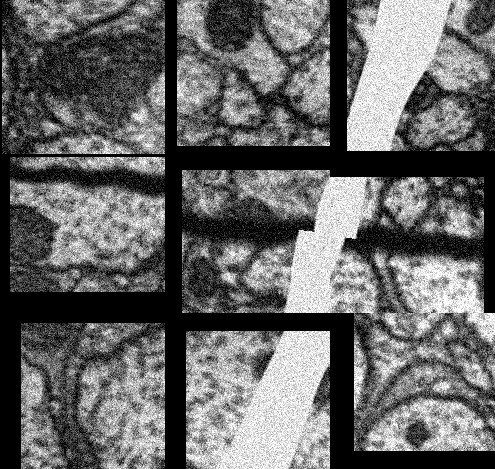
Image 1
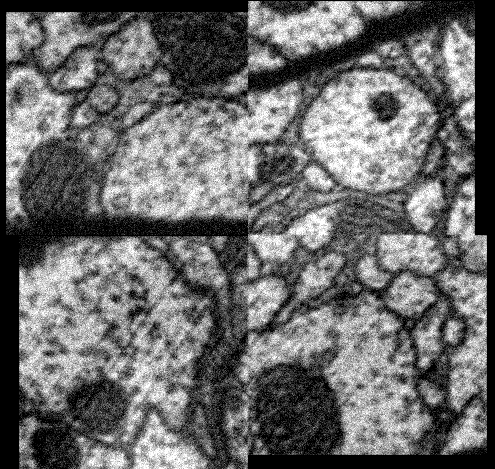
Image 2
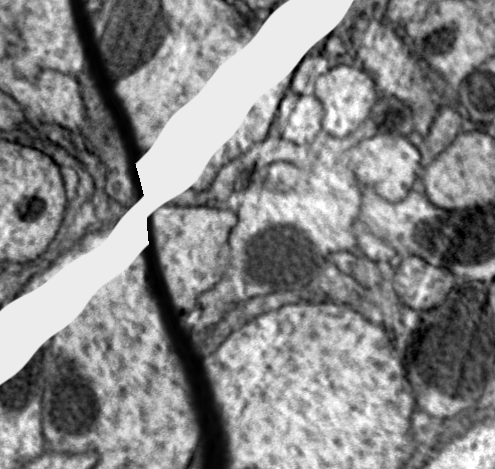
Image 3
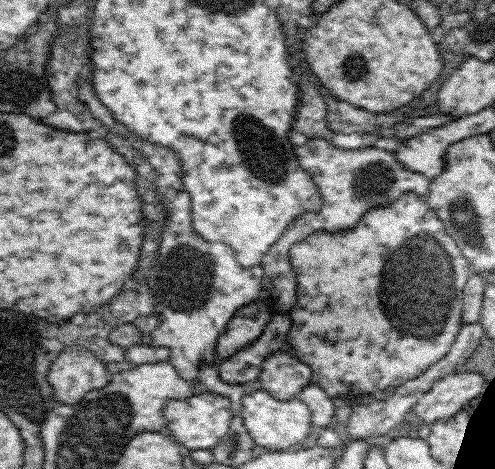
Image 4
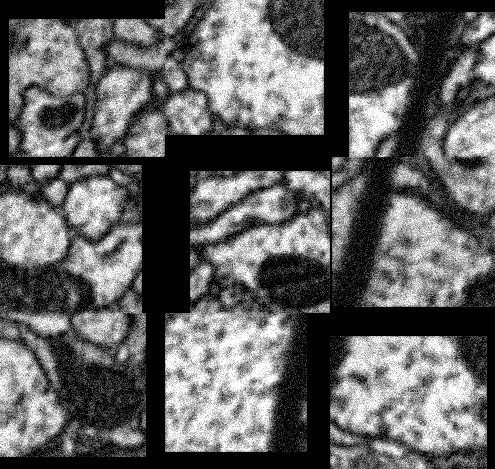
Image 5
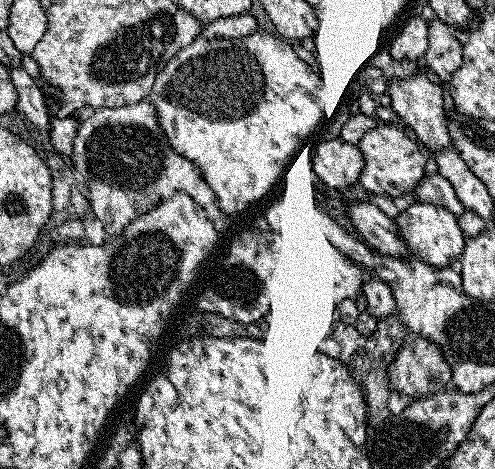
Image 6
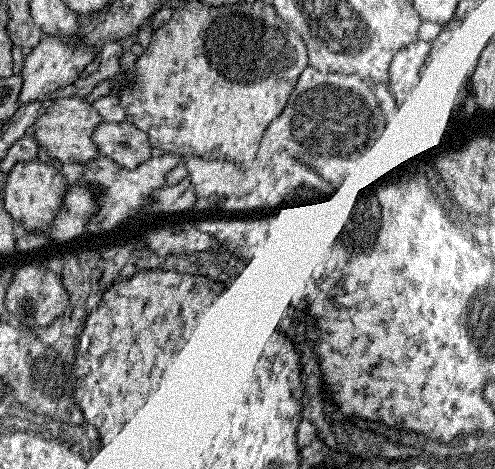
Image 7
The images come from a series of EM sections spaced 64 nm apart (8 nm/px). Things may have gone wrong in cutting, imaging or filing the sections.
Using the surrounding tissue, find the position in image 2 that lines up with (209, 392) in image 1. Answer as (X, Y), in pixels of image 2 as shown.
(84, 297)

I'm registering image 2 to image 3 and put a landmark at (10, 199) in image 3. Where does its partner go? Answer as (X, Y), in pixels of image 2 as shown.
(366, 123)

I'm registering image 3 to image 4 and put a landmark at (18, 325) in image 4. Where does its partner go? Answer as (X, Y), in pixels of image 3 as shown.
(417, 362)

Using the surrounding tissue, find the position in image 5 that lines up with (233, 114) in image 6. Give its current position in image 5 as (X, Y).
(310, 50)

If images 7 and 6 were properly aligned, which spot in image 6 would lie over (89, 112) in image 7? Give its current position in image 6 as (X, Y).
(372, 137)

